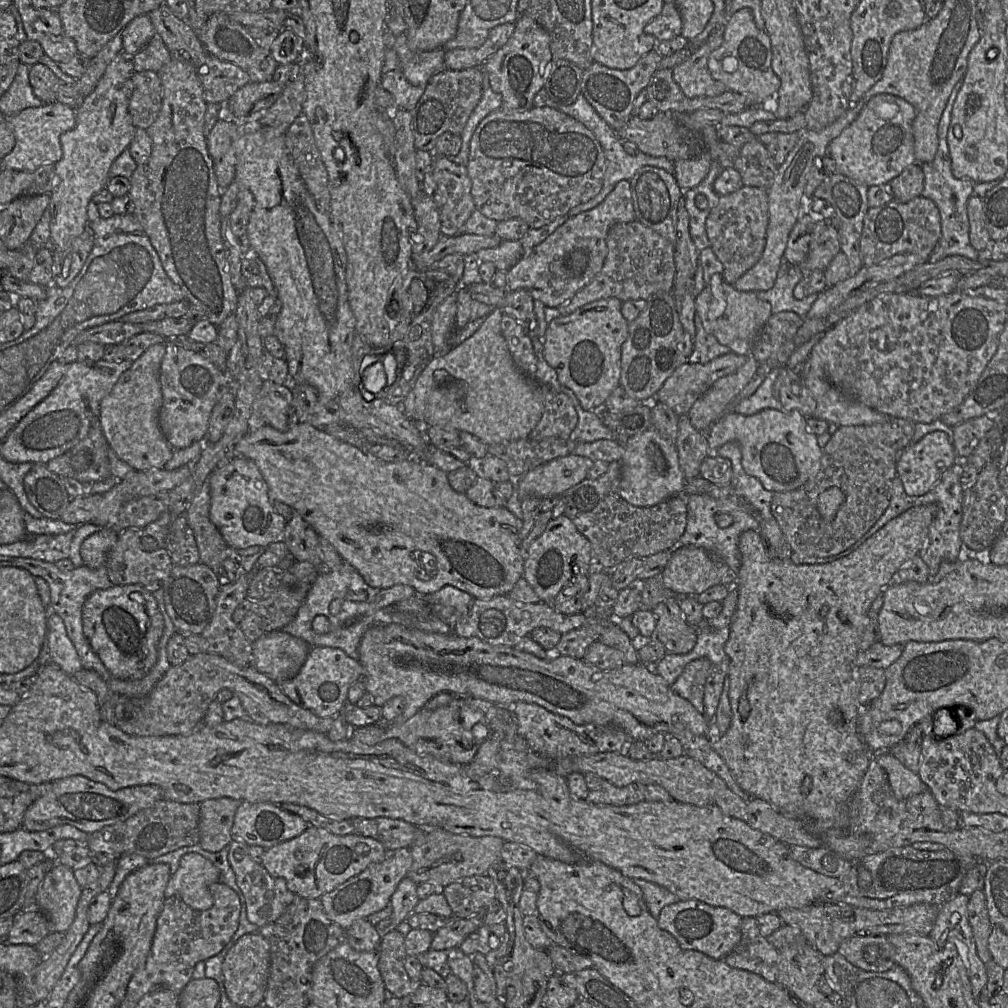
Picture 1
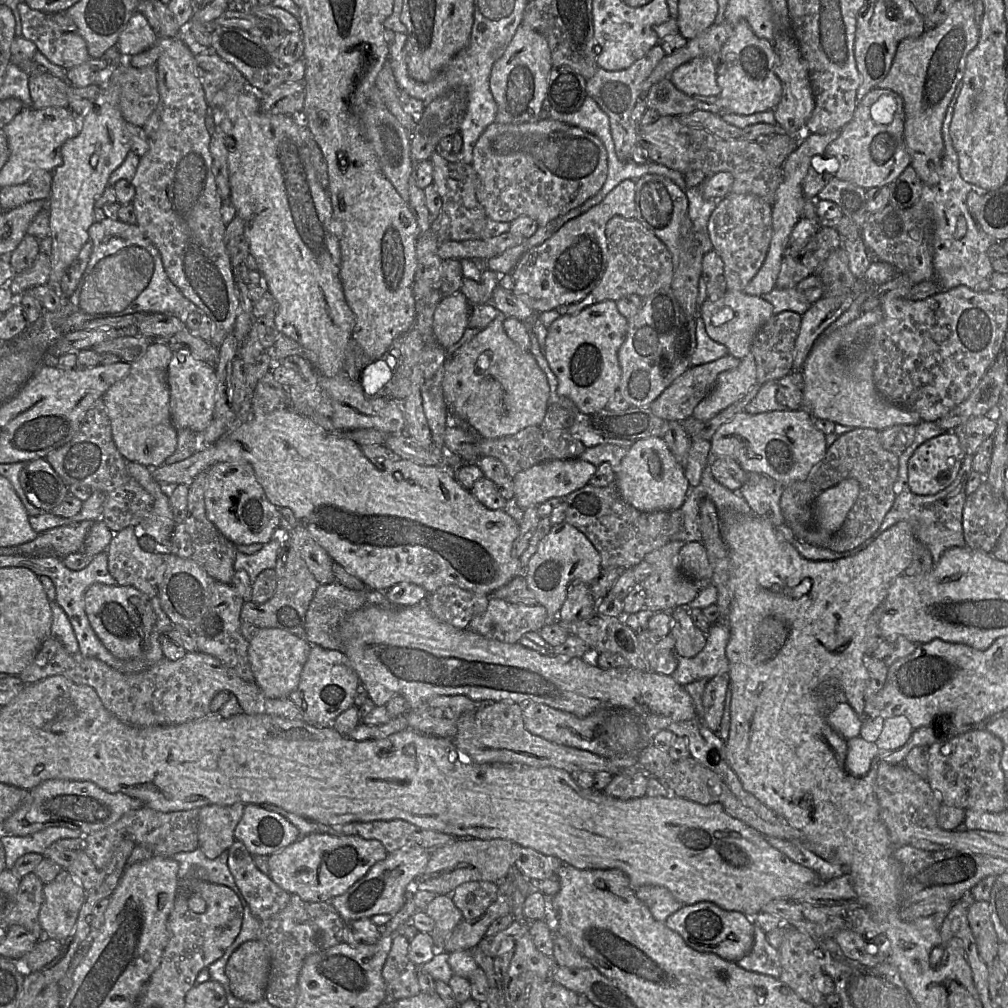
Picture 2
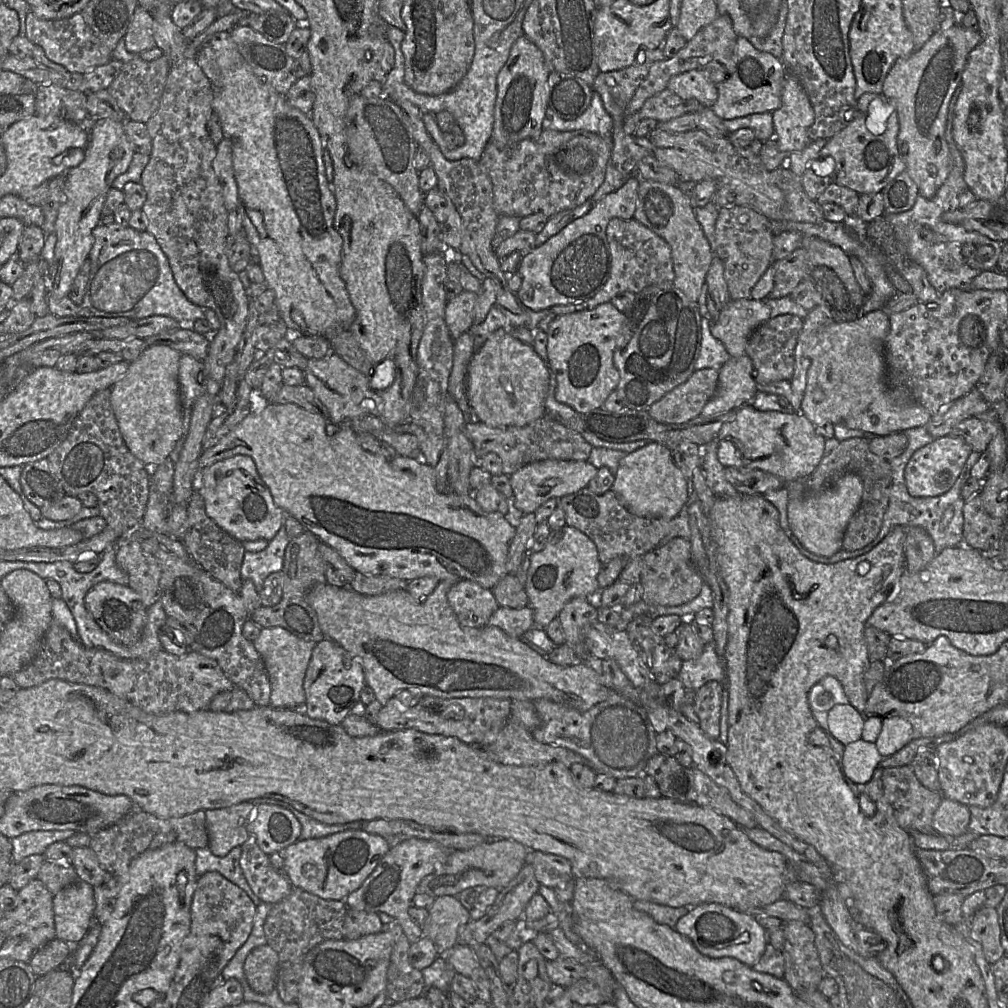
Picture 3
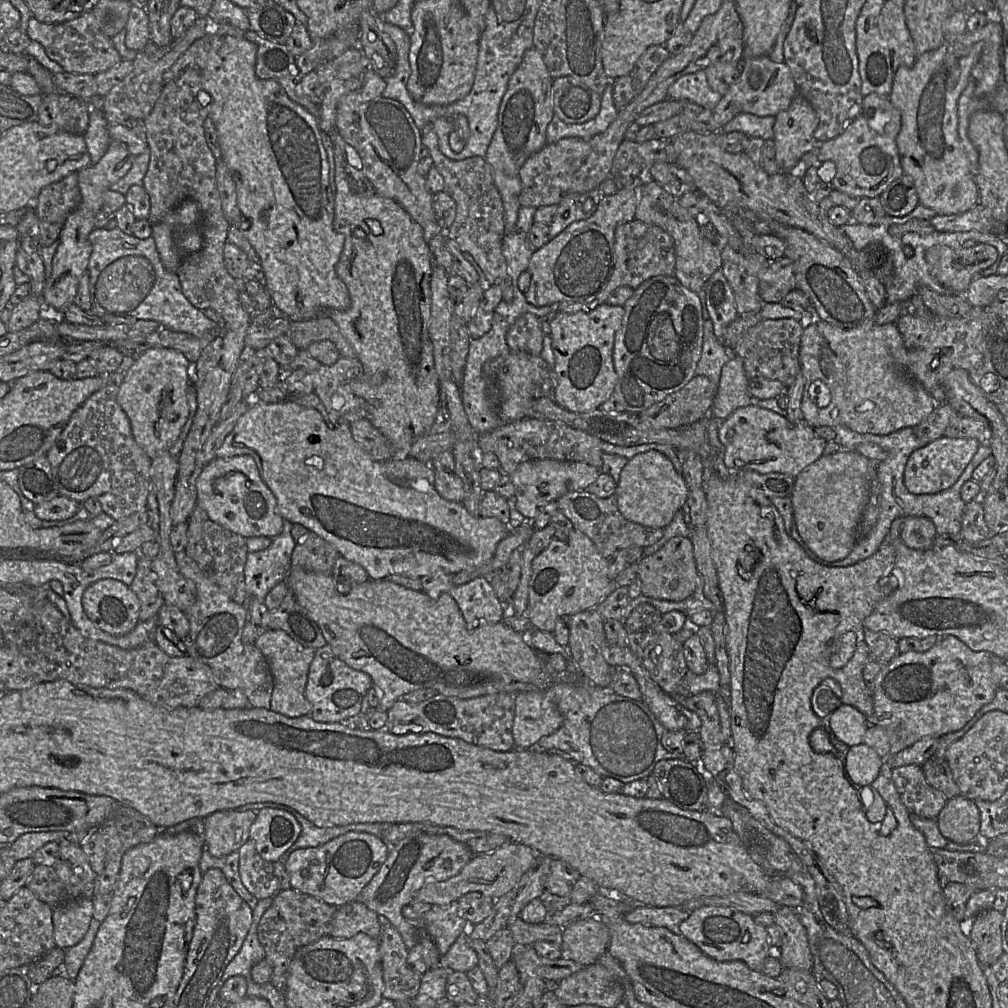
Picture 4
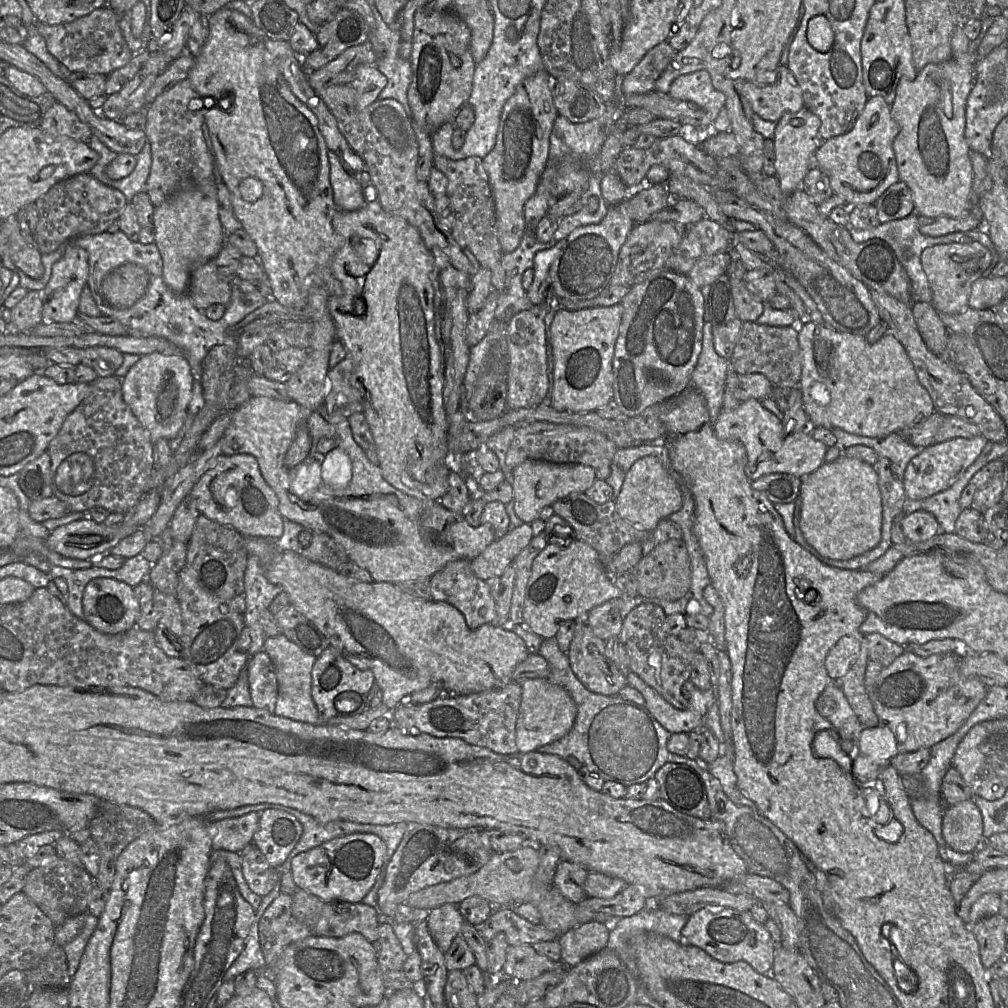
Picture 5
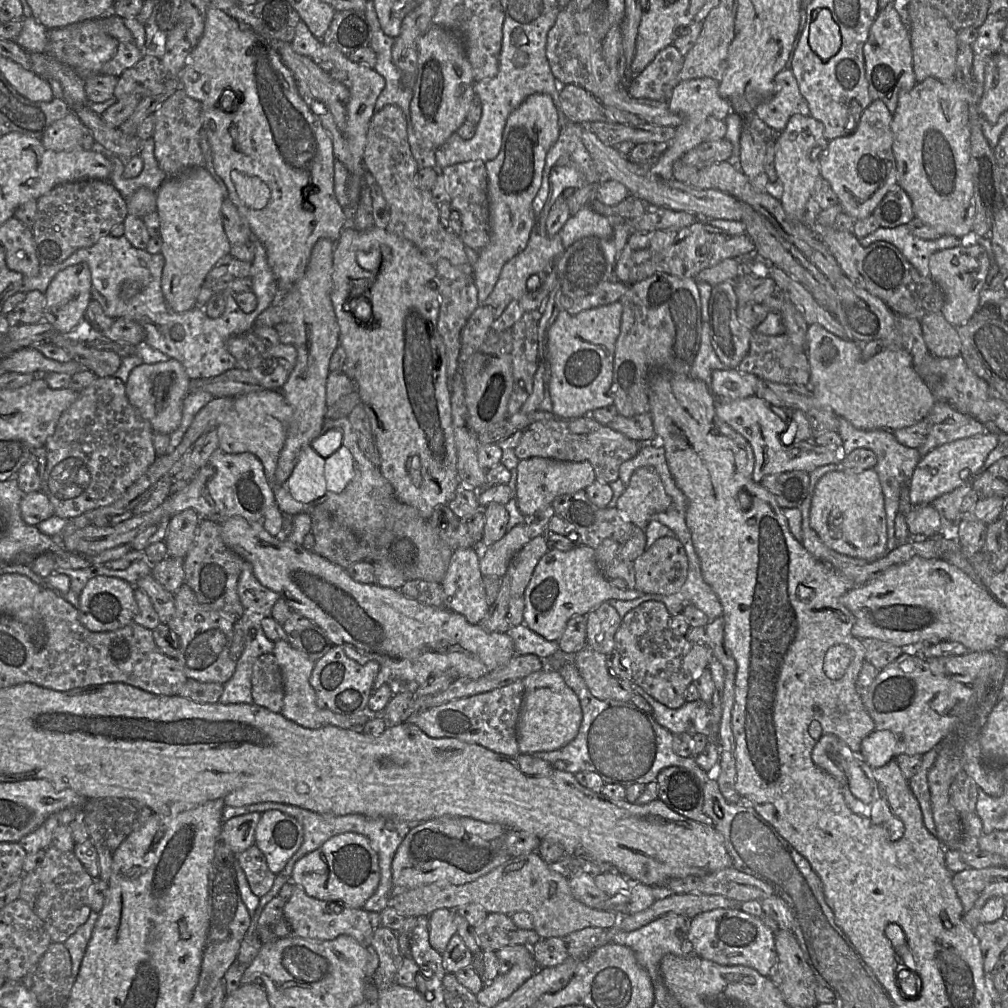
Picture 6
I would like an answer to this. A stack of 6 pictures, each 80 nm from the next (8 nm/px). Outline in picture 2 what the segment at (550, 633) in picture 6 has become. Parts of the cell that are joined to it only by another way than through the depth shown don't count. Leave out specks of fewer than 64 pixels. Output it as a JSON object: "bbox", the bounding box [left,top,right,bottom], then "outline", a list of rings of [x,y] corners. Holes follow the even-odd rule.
{"bbox":[524,521,601,620],"outline":[[[564,521],[551,526],[550,532],[541,540],[537,551],[531,557],[524,576],[529,589],[534,593],[539,605],[545,607],[549,617],[556,620],[559,611],[566,599],[568,586],[575,580],[580,580],[590,585],[599,575],[601,558],[591,541],[577,528]]]}

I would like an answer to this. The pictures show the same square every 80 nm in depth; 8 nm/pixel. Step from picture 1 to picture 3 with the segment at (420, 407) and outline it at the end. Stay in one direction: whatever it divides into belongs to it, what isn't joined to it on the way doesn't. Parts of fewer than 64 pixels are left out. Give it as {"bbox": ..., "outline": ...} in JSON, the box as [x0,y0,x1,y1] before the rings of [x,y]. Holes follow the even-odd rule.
{"bbox":[466,328,549,428],"outline":[[[500,328],[472,355],[466,395],[477,421],[493,428],[522,427],[546,416],[549,382],[549,366],[534,348],[516,339],[510,329]]]}

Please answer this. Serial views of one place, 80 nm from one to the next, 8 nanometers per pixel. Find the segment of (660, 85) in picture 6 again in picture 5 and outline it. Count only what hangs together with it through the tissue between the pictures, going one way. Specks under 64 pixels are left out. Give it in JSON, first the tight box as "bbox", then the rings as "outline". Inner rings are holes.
{"bbox":[621,42,676,96],"outline":[[[662,42],[649,50],[632,71],[621,80],[623,96],[653,92],[657,79],[676,53],[668,42]]]}

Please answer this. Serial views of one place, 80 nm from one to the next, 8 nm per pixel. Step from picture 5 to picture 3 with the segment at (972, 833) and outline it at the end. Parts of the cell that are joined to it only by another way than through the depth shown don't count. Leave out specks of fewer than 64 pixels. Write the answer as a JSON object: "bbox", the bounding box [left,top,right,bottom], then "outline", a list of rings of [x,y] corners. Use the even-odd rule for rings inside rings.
{"bbox":[933,798,970,838],"outline":[[[943,798],[934,813],[933,828],[947,838],[958,837],[968,831],[970,816],[969,806]]]}

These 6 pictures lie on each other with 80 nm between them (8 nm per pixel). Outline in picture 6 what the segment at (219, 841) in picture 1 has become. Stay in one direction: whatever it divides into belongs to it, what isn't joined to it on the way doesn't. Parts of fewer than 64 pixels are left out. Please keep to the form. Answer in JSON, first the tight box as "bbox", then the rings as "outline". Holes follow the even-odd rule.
{"bbox":[220,812,261,855],"outline":[[[252,812],[233,817],[222,823],[220,841],[236,855],[255,844],[255,833],[261,813]]]}

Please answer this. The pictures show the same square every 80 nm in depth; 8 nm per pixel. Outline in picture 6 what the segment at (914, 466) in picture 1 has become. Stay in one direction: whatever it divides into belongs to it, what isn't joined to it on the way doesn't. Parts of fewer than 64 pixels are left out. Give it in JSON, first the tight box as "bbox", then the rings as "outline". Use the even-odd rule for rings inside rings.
{"bbox":[909,431,998,506],"outline":[[[985,431],[980,435],[957,439],[940,445],[923,456],[909,481],[909,498],[912,506],[931,505],[936,498],[964,484],[973,483],[980,474],[988,454],[997,446],[998,434]]]}

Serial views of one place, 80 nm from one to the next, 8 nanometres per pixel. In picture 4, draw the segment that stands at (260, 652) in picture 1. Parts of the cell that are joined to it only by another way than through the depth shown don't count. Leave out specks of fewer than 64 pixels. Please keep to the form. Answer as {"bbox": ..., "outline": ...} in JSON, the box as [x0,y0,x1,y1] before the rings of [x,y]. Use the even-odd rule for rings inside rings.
{"bbox":[254,629,315,717],"outline":[[[262,629],[254,645],[266,658],[273,676],[270,709],[288,717],[309,716],[312,708],[305,696],[305,689],[315,651],[302,646],[283,630],[274,629]]]}

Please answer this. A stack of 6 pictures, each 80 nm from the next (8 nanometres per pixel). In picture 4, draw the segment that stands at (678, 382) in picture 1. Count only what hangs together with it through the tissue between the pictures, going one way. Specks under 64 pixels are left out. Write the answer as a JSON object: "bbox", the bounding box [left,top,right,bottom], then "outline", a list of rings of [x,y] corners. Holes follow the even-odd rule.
{"bbox":[639,375,717,429],"outline":[[[695,375],[683,388],[639,415],[654,429],[687,426],[709,415],[716,391],[717,386],[708,377]]]}

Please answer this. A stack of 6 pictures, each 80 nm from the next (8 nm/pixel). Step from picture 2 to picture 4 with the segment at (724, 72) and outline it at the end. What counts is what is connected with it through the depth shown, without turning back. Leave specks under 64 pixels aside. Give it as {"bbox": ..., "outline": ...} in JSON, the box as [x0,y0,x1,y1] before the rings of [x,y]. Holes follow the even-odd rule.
{"bbox":[713,56,799,131],"outline":[[[769,56],[744,58],[738,80],[722,96],[713,110],[713,117],[720,129],[719,131],[740,113],[753,114],[759,117],[775,117],[781,111],[788,109],[798,93],[799,90],[790,69],[784,62],[776,63]]]}

